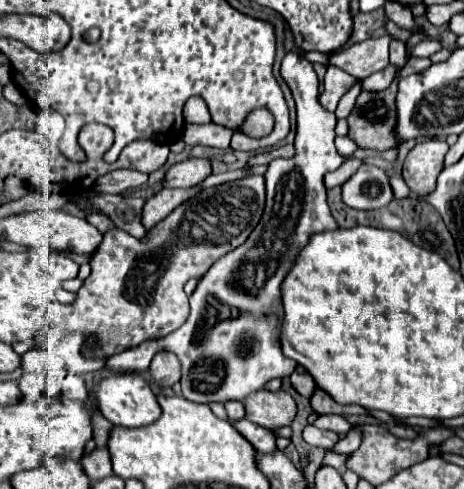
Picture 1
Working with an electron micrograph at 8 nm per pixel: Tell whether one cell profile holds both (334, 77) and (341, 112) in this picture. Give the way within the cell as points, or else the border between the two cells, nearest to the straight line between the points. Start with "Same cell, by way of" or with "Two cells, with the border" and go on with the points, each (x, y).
Two cells, with the border (335, 112), (339, 100), (342, 98), (342, 95), (345, 95), (353, 86), (355, 86), (357, 80)

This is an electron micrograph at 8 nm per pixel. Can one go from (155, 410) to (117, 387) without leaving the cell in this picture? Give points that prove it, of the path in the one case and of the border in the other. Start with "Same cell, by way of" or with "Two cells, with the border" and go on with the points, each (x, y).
Same cell, by way of (134, 390)

